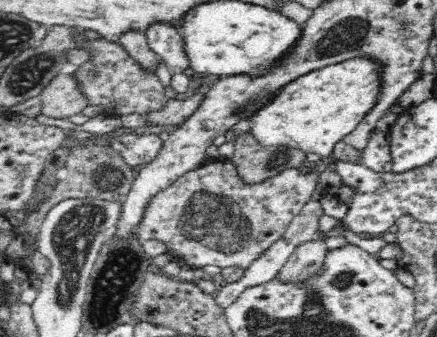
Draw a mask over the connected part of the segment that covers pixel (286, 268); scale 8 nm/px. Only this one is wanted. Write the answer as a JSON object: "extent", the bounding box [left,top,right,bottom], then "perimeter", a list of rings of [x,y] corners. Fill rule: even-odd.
{"extent":[273,237,328,284],"perimeter":[[[317,237],[299,244],[273,280],[281,284],[298,284],[321,273],[328,245]]]}

